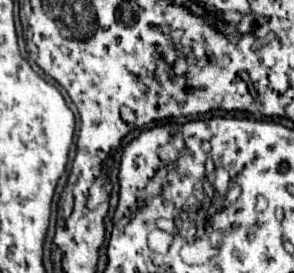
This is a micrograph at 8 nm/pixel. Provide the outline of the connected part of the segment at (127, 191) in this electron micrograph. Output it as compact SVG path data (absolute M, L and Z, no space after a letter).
M153 127L149 131L143 131L135 141L131 141L125 151L123 151L123 159L121 159L121 173L119 173L119 185L121 185L121 193L119 193L119 209L115 211L115 229L113 235L117 235L115 231L125 227L125 223L121 223L123 219L131 217L131 209L137 203L137 193L143 191L149 183L149 179L157 173L157 169L163 167L163 161L159 159L159 147L167 143L167 135L163 135L161 127Z

